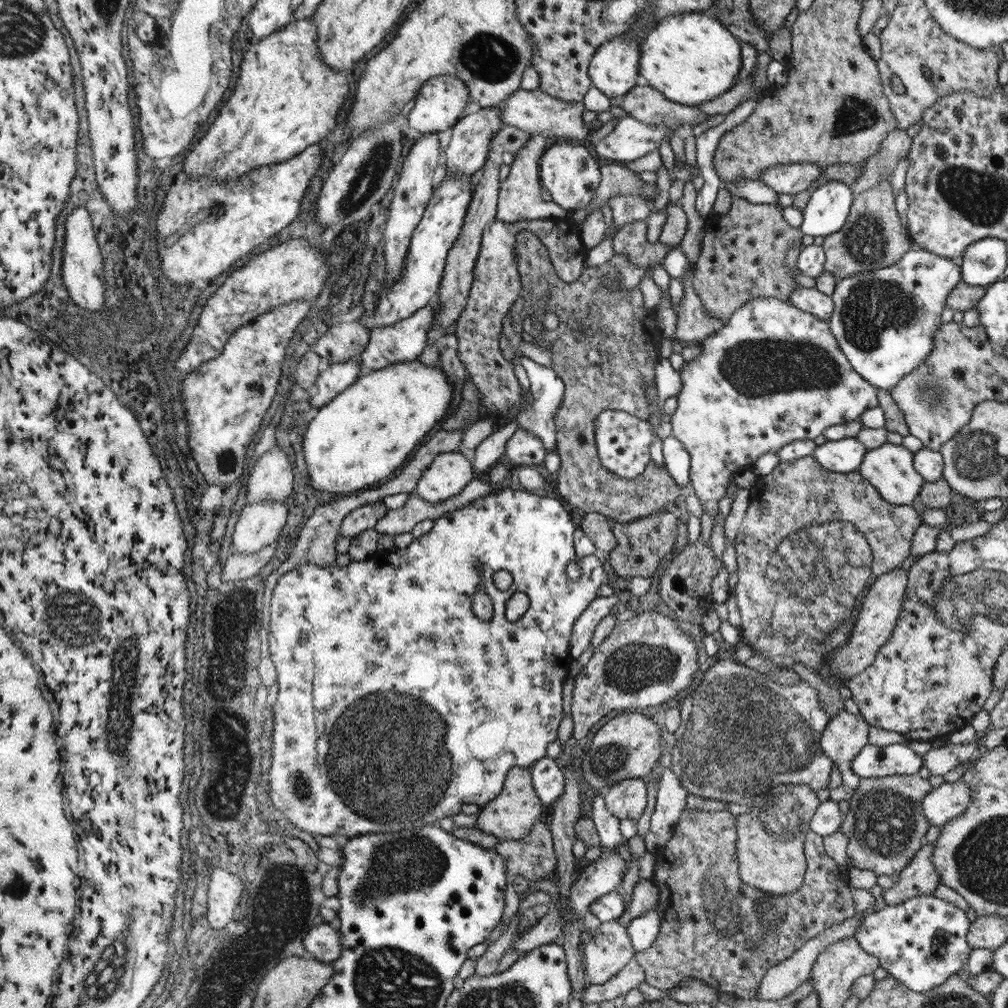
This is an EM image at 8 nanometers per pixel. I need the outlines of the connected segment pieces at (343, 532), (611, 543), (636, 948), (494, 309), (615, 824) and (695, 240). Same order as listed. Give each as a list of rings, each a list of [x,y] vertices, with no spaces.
[[[373,502],[373,504],[365,504],[357,510],[351,510],[349,516],[339,526],[339,536],[341,538],[357,538],[365,530],[373,530],[375,524],[385,514],[387,514],[387,508],[383,502]]]
[[[581,514],[581,518],[583,520],[577,524],[583,534],[595,542],[595,556],[599,560],[609,560],[609,552],[617,546],[617,540],[611,532],[611,520],[599,514]]]
[[[645,912],[627,924],[627,938],[635,956],[649,952],[659,938],[661,920],[657,912]]]
[[[549,218],[549,220],[531,220],[531,222],[515,222],[515,224],[495,220],[491,222],[489,228],[485,228],[483,238],[481,238],[481,250],[479,250],[479,256],[473,268],[473,282],[471,282],[469,298],[467,298],[463,312],[455,320],[457,322],[455,336],[459,342],[457,354],[459,354],[459,360],[467,368],[469,382],[481,394],[483,406],[495,416],[501,416],[499,412],[511,408],[513,404],[519,404],[519,380],[513,374],[513,364],[503,358],[499,342],[501,342],[501,332],[503,332],[503,320],[511,312],[511,308],[515,306],[521,294],[521,276],[517,270],[517,244],[515,244],[517,234],[521,230],[529,230],[535,236],[539,236],[543,246],[549,250],[549,258],[551,258],[551,264],[557,276],[565,284],[575,282],[583,270],[583,256],[571,256],[573,254],[571,250],[575,250],[577,254],[577,246],[575,246],[577,240],[575,238],[569,240],[569,232],[567,232],[569,220]]]
[[[597,792],[597,798],[593,800],[591,808],[591,820],[595,822],[595,828],[601,838],[601,848],[605,850],[619,850],[619,846],[625,844],[625,838],[619,830],[619,818],[615,818],[603,802],[603,792]]]
[[[691,182],[685,184],[683,188],[683,198],[681,198],[681,204],[683,204],[683,210],[687,214],[687,234],[683,238],[683,242],[679,244],[679,250],[687,256],[689,262],[697,262],[697,256],[701,252],[701,238],[703,238],[703,224],[705,220],[699,216],[699,212],[695,212],[695,198],[697,198],[697,192],[695,188],[691,186]]]

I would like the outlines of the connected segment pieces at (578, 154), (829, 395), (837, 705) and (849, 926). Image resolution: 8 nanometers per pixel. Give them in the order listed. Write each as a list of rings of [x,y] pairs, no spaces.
[[[555,142],[543,152],[539,168],[541,188],[545,188],[551,196],[551,202],[555,202],[565,212],[581,210],[593,200],[593,194],[599,186],[599,166],[585,150],[585,146],[571,146],[571,142]]]
[[[759,298],[743,304],[723,328],[701,342],[701,356],[685,364],[679,374],[683,390],[671,414],[671,436],[681,442],[691,458],[689,488],[709,516],[711,528],[717,526],[721,518],[717,502],[727,496],[733,474],[741,472],[743,466],[749,466],[765,452],[779,452],[795,440],[821,440],[827,428],[851,424],[859,420],[863,412],[879,406],[877,386],[867,384],[863,376],[851,368],[829,324],[777,298]]]
[[[795,664],[791,670],[793,670],[793,672],[797,672],[797,674],[799,674],[799,678],[815,690],[815,694],[819,696],[821,710],[825,710],[825,712],[827,712],[829,720],[833,720],[839,712],[845,712],[845,706],[843,706],[843,702],[845,702],[845,700],[841,700],[841,696],[839,696],[839,690],[837,690],[837,688],[833,688],[833,686],[831,686],[831,684],[827,684],[819,674],[815,674],[815,672],[807,670],[807,668],[805,668],[805,666],[801,666],[801,664]]]
[[[873,904],[873,906],[869,906],[869,910],[865,910],[865,912],[861,912],[861,914],[853,914],[851,918],[843,920],[841,924],[829,926],[827,930],[819,932],[817,936],[809,938],[809,940],[807,940],[807,944],[803,944],[803,948],[799,948],[799,950],[797,950],[793,956],[789,956],[787,960],[783,960],[783,962],[775,964],[775,968],[771,968],[771,970],[763,976],[763,980],[761,980],[761,984],[759,984],[759,996],[757,996],[757,1000],[777,1002],[777,1000],[781,1000],[781,998],[789,996],[789,994],[791,994],[799,984],[803,984],[805,980],[809,980],[809,978],[811,978],[811,970],[813,970],[813,966],[817,964],[819,954],[821,954],[827,946],[831,946],[831,944],[835,944],[835,942],[839,942],[839,940],[843,940],[843,938],[847,938],[847,936],[855,936],[855,932],[857,932],[857,928],[859,928],[861,920],[863,920],[867,914],[873,914],[873,912],[875,912],[875,904]]]

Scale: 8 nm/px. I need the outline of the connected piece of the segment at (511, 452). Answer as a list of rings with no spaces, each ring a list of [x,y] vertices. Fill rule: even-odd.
[[[523,430],[515,432],[503,446],[505,468],[525,468],[525,466],[543,466],[543,448],[537,436]]]

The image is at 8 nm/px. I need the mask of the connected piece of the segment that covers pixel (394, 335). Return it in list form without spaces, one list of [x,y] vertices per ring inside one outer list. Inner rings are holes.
[[[433,298],[427,306],[423,306],[419,312],[415,312],[413,316],[405,318],[405,320],[399,320],[397,324],[385,324],[383,328],[375,328],[371,330],[371,336],[369,336],[369,344],[367,348],[361,352],[359,362],[361,362],[361,376],[363,374],[369,374],[373,370],[381,370],[381,368],[387,368],[389,364],[395,364],[395,362],[405,362],[405,360],[415,360],[421,356],[421,350],[425,348],[425,344],[429,342],[427,340],[427,334],[435,324],[435,318],[437,314],[441,312],[441,302],[439,298]]]

